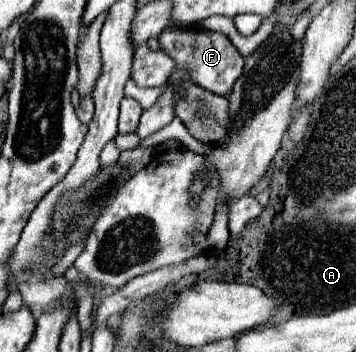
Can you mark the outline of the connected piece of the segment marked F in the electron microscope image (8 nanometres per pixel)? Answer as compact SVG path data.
M167 27L159 35L161 49L169 53L179 69L189 69L191 79L201 85L203 89L227 97L235 85L235 81L243 73L243 57L241 53L231 45L231 41L223 33L213 33L213 31L197 31L197 29L173 29Z

